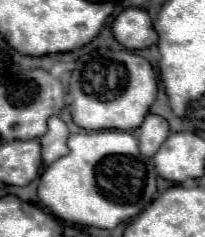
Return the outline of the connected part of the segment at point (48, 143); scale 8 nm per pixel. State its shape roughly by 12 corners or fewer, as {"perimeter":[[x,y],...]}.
{"perimeter":[[53,116],[39,138],[45,166],[67,154],[69,128]]}

